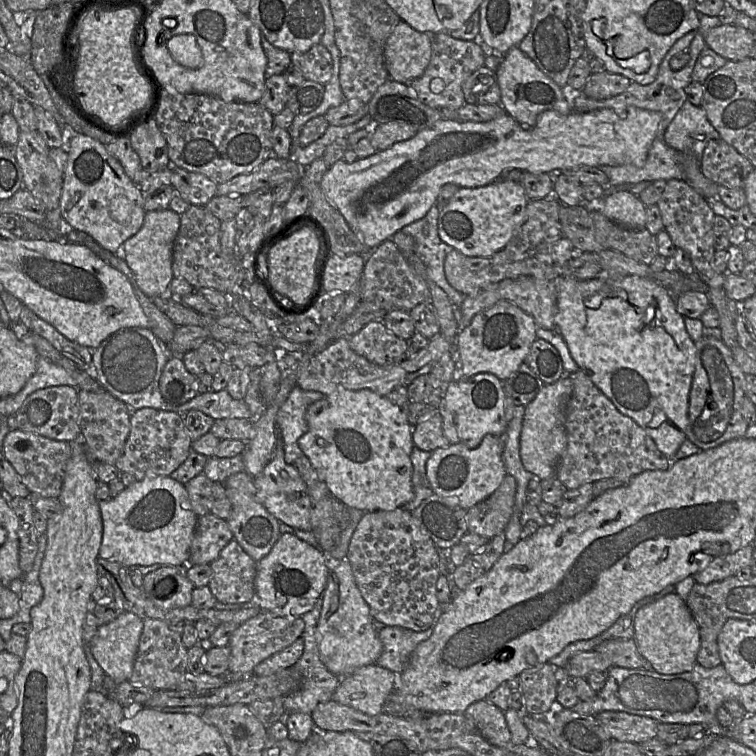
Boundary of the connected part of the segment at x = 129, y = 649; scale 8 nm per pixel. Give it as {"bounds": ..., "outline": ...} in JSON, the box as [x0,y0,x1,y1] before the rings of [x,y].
{"bounds":[89,612,143,684],"outline":[[[124,612],[113,621],[101,625],[89,643],[91,652],[103,671],[117,684],[128,681],[138,652],[143,631],[143,619],[131,612]]]}

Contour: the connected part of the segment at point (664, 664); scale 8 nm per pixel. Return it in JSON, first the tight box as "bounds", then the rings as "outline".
{"bounds":[634,592,700,674],"outline":[[[675,592],[638,610],[634,620],[634,641],[640,654],[660,674],[690,672],[697,663],[700,648],[699,627],[685,600]]]}

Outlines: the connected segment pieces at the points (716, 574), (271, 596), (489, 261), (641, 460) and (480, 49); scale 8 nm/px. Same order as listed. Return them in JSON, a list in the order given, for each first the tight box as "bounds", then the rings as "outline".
[{"bounds":[693,545,753,584],"outline":[[[747,545],[733,553],[717,557],[696,573],[693,578],[696,583],[710,584],[735,576],[739,570],[751,566],[753,553],[753,545]]]},{"bounds":[256,533,330,616],"outline":[[[283,533],[271,551],[257,562],[256,604],[279,616],[303,616],[323,596],[330,568],[328,556],[295,534]]]},{"bounds":[444,196,564,296],"outline":[[[551,196],[551,197],[543,198],[543,199],[537,199],[537,200],[529,200],[529,202],[527,203],[527,206],[526,206],[524,219],[523,219],[519,229],[517,230],[516,234],[513,236],[513,238],[509,241],[509,243],[502,250],[500,250],[499,252],[495,253],[492,256],[470,257],[470,256],[466,256],[466,255],[462,254],[461,252],[459,252],[457,250],[452,250],[451,252],[449,252],[444,261],[444,271],[445,271],[445,276],[446,276],[448,283],[455,290],[459,291],[460,293],[462,293],[465,296],[476,295],[481,289],[486,288],[487,286],[492,285],[494,283],[499,283],[505,279],[515,279],[515,278],[519,278],[519,277],[535,277],[537,279],[545,280],[545,276],[546,276],[547,280],[554,279],[555,285],[556,285],[556,277],[559,277],[559,276],[554,276],[554,262],[553,262],[553,258],[551,255],[551,250],[552,250],[553,243],[556,242],[557,240],[559,240],[560,238],[564,237],[562,227],[561,227],[560,221],[559,221],[559,210],[560,210],[561,205],[562,204],[558,201],[558,199],[555,196]]]},{"bounds":[556,370,673,490],"outline":[[[582,370],[570,375],[573,391],[566,406],[567,444],[556,478],[568,490],[585,483],[616,478],[623,483],[648,470],[668,470],[673,462],[629,416],[623,415]]]},{"bounds":[409,33,486,109],"outline":[[[447,33],[430,34],[431,58],[424,73],[409,82],[418,100],[433,108],[459,109],[466,100],[462,91],[463,82],[476,70],[485,66],[486,47],[478,41],[453,38]]]}]

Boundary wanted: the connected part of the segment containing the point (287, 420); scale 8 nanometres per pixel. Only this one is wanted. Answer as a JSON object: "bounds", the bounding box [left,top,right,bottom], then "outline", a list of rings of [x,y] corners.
{"bounds":[275,385,324,465],"outline":[[[296,385],[280,407],[275,423],[283,440],[286,464],[294,465],[297,458],[304,455],[298,440],[308,430],[307,408],[324,396],[321,392],[305,391]]]}

